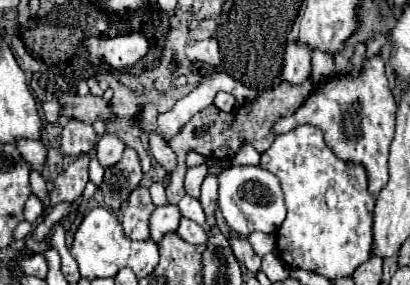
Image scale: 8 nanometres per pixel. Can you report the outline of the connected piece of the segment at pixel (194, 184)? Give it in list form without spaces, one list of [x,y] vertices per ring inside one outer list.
[[[205,159],[205,163],[187,169],[187,175],[185,175],[185,191],[187,191],[187,195],[199,197],[199,187],[201,187],[205,175],[207,175],[207,169],[213,167],[213,165],[219,165],[223,169],[223,167],[227,167],[227,161],[225,159]]]

